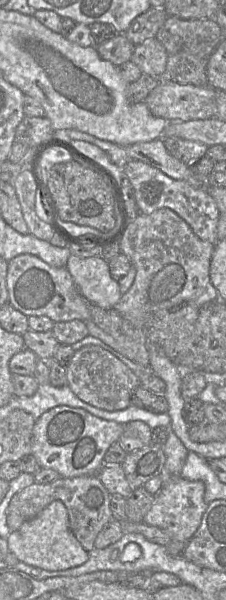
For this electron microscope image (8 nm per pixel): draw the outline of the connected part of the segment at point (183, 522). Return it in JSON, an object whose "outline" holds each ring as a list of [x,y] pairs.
{"outline":[[[181,476],[164,479],[164,483],[155,496],[143,523],[165,530],[170,535],[166,549],[171,556],[181,556],[188,541],[193,537],[201,524],[207,503],[204,500],[205,484],[202,481],[189,481]]]}

